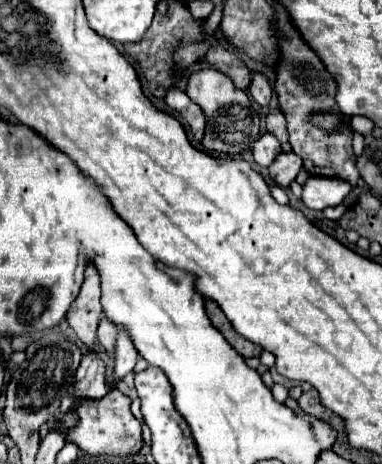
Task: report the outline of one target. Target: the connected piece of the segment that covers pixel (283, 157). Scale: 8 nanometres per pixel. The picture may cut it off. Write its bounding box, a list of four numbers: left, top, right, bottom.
[269,152,303,188]

